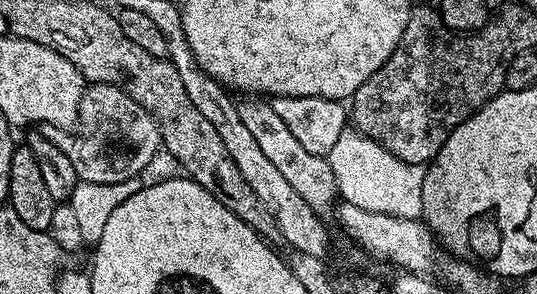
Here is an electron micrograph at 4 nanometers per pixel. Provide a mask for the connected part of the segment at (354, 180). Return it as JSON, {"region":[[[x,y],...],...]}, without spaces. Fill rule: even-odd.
{"region":[[[345,130],[342,138],[334,142],[334,150],[330,150],[326,159],[343,203],[362,206],[362,210],[374,214],[388,214],[398,218],[414,220],[421,215],[425,174],[421,165],[402,162],[402,158],[390,154],[390,150],[355,130]]]}

